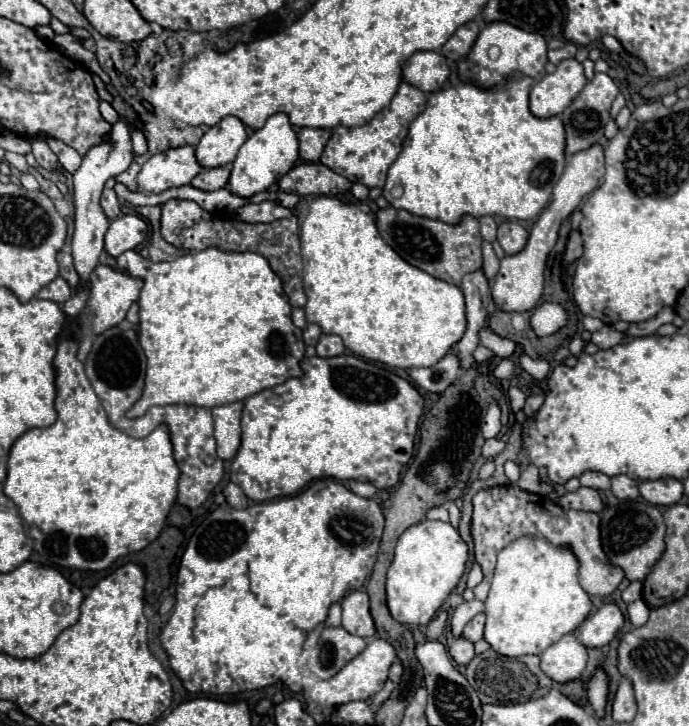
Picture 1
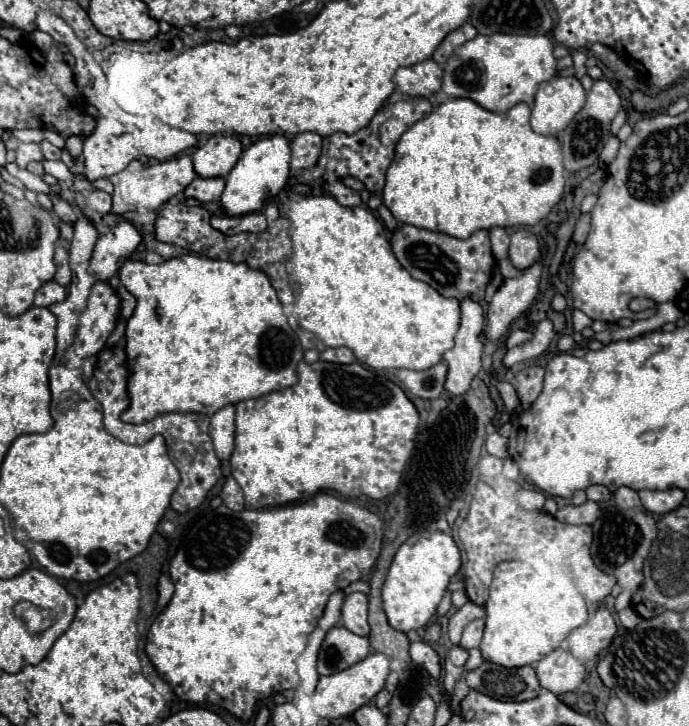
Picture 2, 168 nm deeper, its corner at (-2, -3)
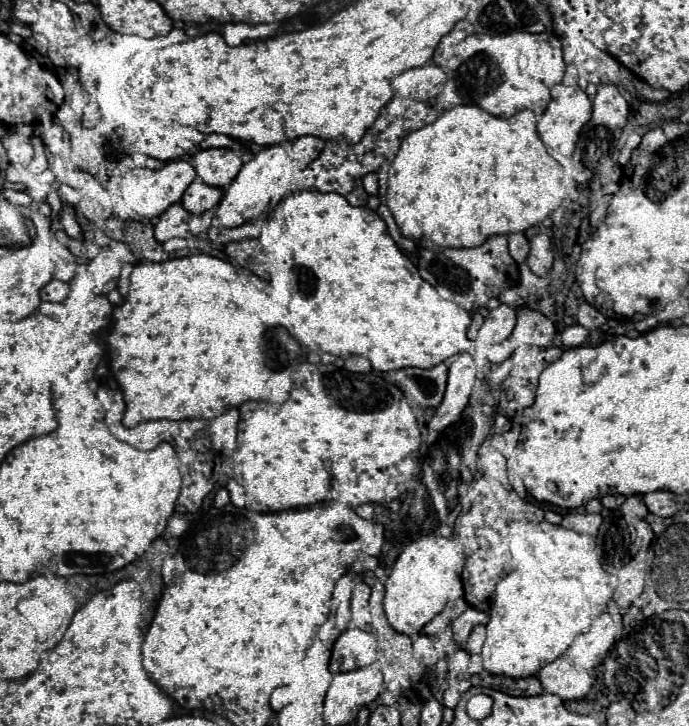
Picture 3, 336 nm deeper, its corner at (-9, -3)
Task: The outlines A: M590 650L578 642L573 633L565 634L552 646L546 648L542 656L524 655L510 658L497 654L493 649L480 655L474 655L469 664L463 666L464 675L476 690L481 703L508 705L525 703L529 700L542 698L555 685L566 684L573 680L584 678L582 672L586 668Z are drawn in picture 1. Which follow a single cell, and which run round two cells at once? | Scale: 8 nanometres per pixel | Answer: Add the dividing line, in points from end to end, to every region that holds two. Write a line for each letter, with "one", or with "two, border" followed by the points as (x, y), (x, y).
A: two, border (540, 657), (539, 667), (541, 671), (556, 683)

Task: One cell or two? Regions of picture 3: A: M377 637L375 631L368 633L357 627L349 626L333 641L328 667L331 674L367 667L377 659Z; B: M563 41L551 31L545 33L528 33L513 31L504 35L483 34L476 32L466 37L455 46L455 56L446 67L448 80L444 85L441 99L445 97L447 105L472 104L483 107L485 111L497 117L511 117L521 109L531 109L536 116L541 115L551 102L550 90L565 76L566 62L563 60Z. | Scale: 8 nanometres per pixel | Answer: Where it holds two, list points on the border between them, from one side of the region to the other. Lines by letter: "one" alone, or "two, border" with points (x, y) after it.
A: one
B: one

